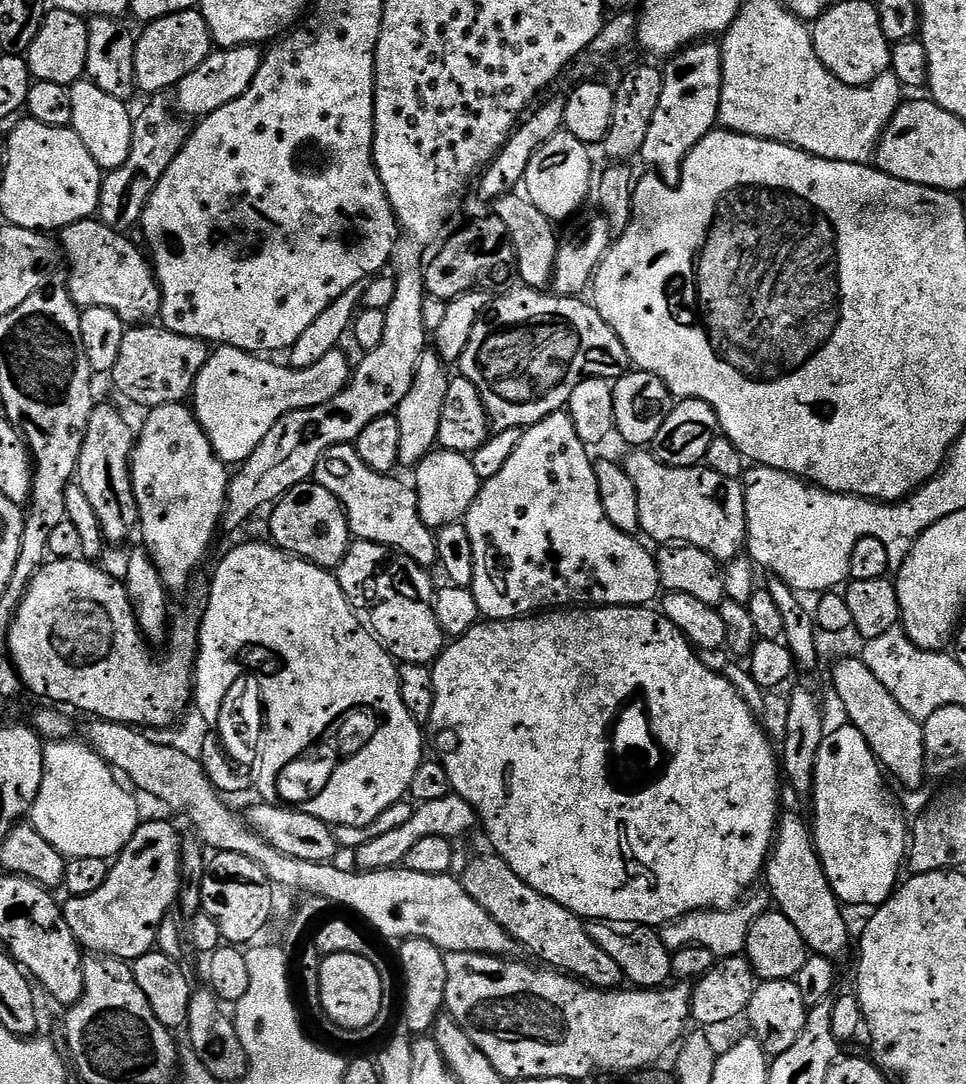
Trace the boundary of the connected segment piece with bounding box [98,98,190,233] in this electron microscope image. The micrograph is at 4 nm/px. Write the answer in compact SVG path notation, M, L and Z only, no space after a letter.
M156 98L153 104L148 104L139 113L135 113L132 122L132 137L130 138L130 155L126 158L126 162L122 162L122 166L111 169L103 177L100 186L100 207L98 209L98 219L100 223L107 228L114 228L117 232L127 233L128 228L132 228L141 223L144 207L148 204L148 199L152 196L152 191L158 186L158 182L162 178L162 174L166 174L166 170L170 166L170 162L174 162L174 158L178 158L178 154L184 149L184 144L190 135L189 125L184 125L185 121L179 115L173 114L163 104L163 99Z

